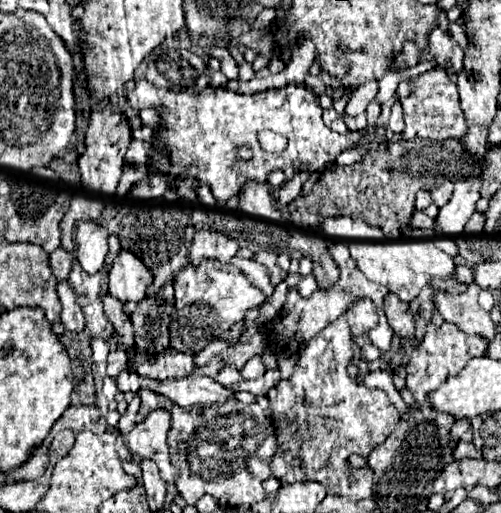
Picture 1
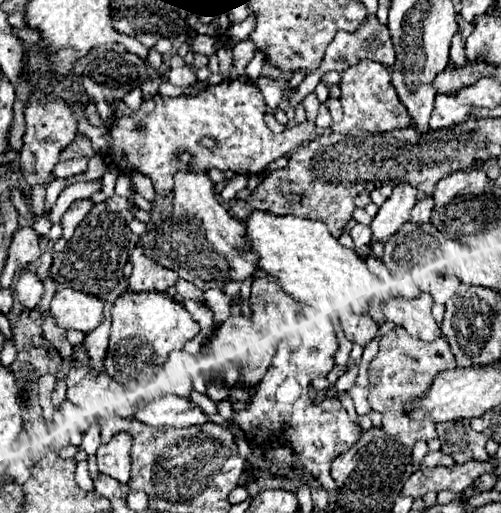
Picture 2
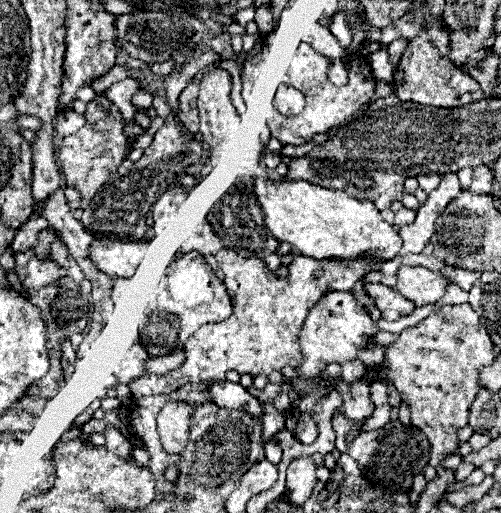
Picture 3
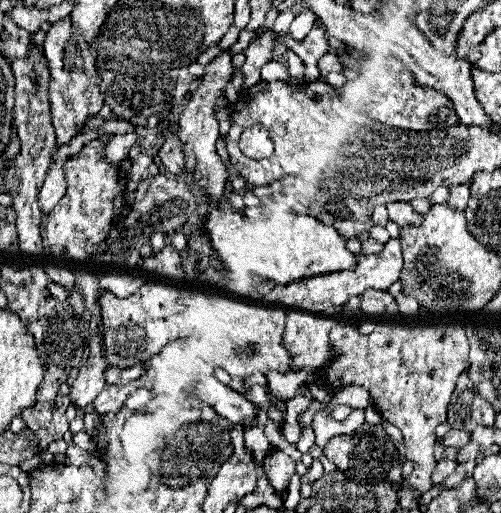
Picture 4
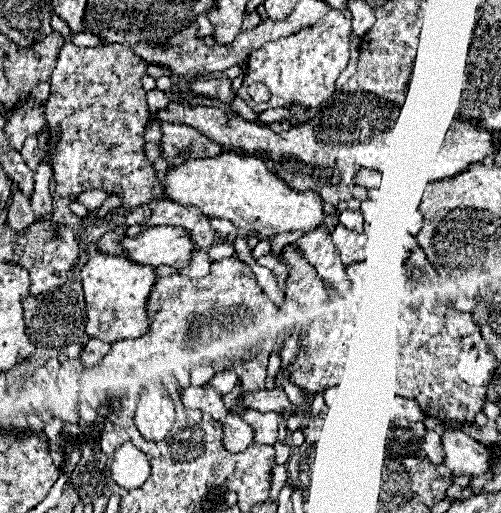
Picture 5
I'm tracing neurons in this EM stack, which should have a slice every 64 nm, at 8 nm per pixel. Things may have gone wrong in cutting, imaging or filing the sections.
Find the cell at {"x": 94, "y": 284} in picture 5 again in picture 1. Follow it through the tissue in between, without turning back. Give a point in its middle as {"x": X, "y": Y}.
{"x": 210, "y": 298}

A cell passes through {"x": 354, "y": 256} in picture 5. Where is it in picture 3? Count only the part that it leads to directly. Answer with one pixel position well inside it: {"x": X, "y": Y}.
{"x": 420, "y": 286}

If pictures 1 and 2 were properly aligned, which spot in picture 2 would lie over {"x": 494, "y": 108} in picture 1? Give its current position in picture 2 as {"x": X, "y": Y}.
{"x": 430, "y": 102}

